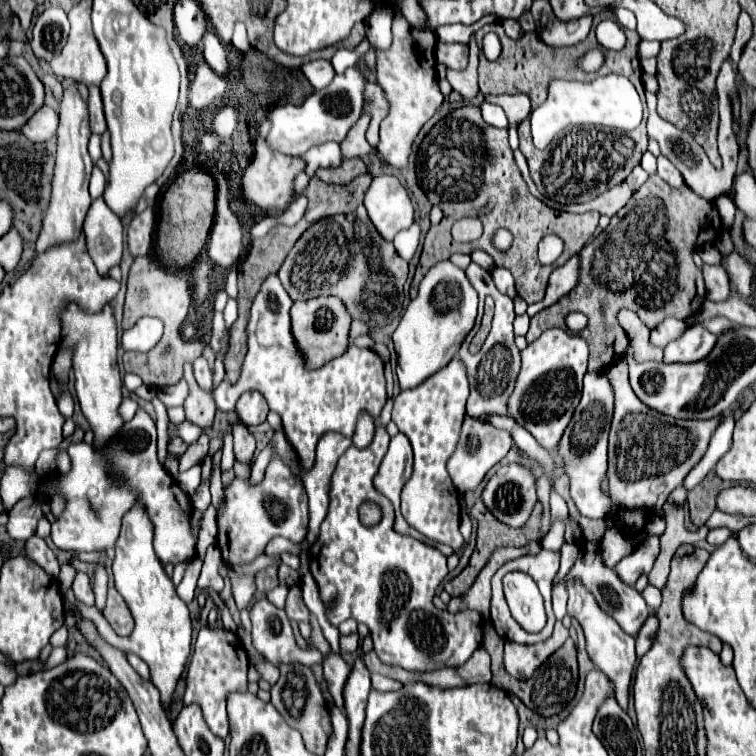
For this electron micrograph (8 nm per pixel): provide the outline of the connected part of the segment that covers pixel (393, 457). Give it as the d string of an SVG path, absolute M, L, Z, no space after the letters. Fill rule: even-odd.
M396 434L390 440L388 452L386 452L386 456L384 456L382 464L380 464L380 470L378 470L378 492L382 492L386 498L392 500L394 510L396 510L394 528L398 532L414 536L416 540L422 540L424 544L438 548L446 557L449 557L454 553L450 546L438 544L420 534L420 532L414 532L414 528L410 528L410 524L406 524L404 516L400 514L400 490L402 490L404 482L410 478L412 470L413 452L412 448L410 448L410 442L406 440L404 434Z

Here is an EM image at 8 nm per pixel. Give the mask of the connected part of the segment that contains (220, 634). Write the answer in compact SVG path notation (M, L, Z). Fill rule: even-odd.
M204 626L198 632L196 648L194 648L194 654L188 666L188 676L186 676L184 704L192 704L192 702L200 704L206 724L220 738L228 736L226 696L230 692L248 692L246 672L248 672L248 654L234 632L226 628L208 628L208 626Z

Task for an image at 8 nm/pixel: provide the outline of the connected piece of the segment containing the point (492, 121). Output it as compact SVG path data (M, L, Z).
M482 102L480 104L480 112L482 112L482 118L486 124L490 126L496 126L496 128L508 128L508 120L506 120L506 114L502 108L498 108L496 104L490 104L490 102Z

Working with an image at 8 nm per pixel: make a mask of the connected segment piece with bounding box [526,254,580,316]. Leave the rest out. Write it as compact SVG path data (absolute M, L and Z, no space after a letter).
M574 254L564 266L558 266L552 274L550 274L550 282L548 282L548 290L542 302L530 304L526 314L534 316L536 312L540 312L546 306L556 304L562 296L566 296L568 292L572 292L572 288L578 284L578 276L580 276L580 260L578 254Z

